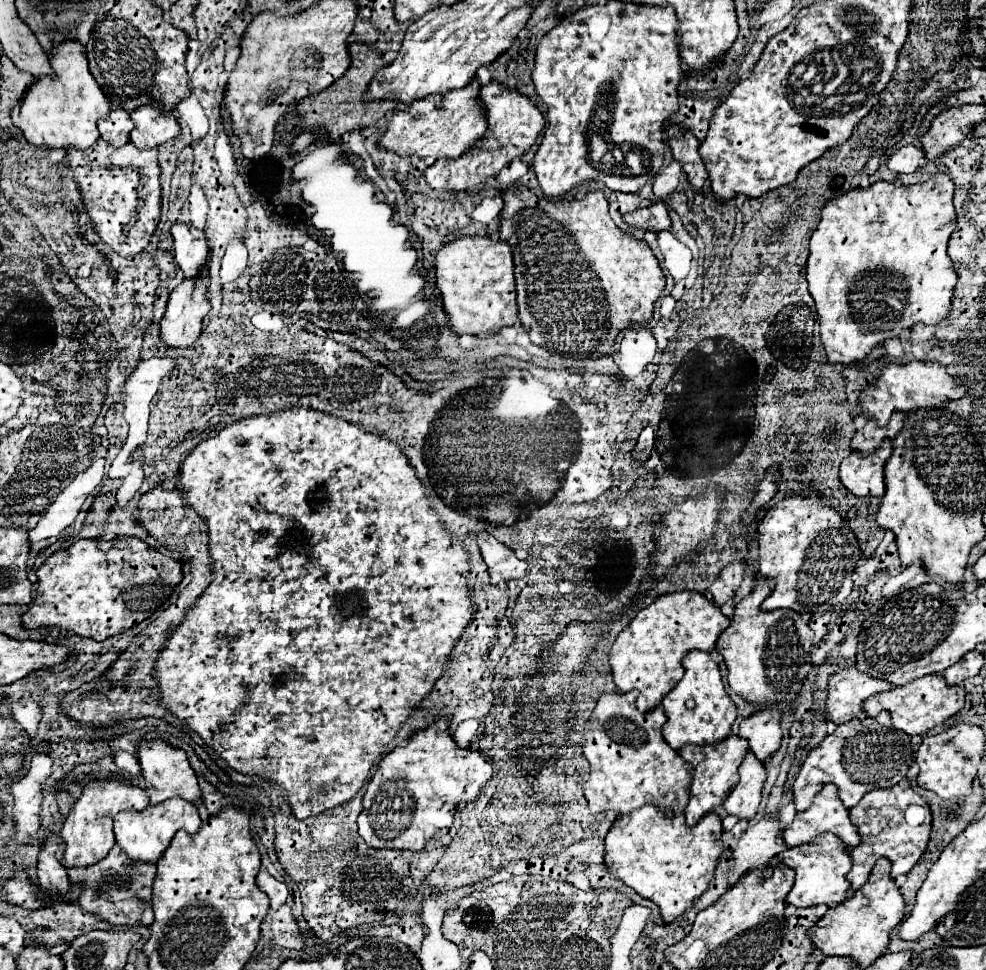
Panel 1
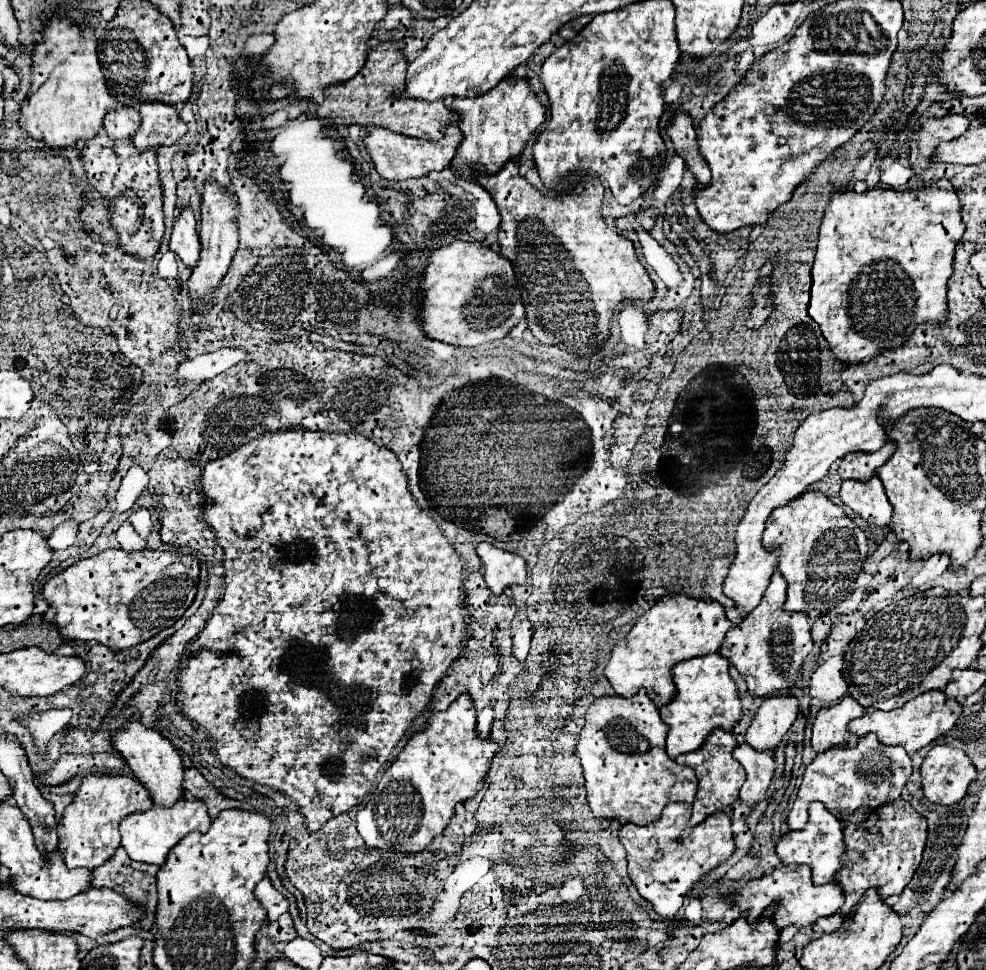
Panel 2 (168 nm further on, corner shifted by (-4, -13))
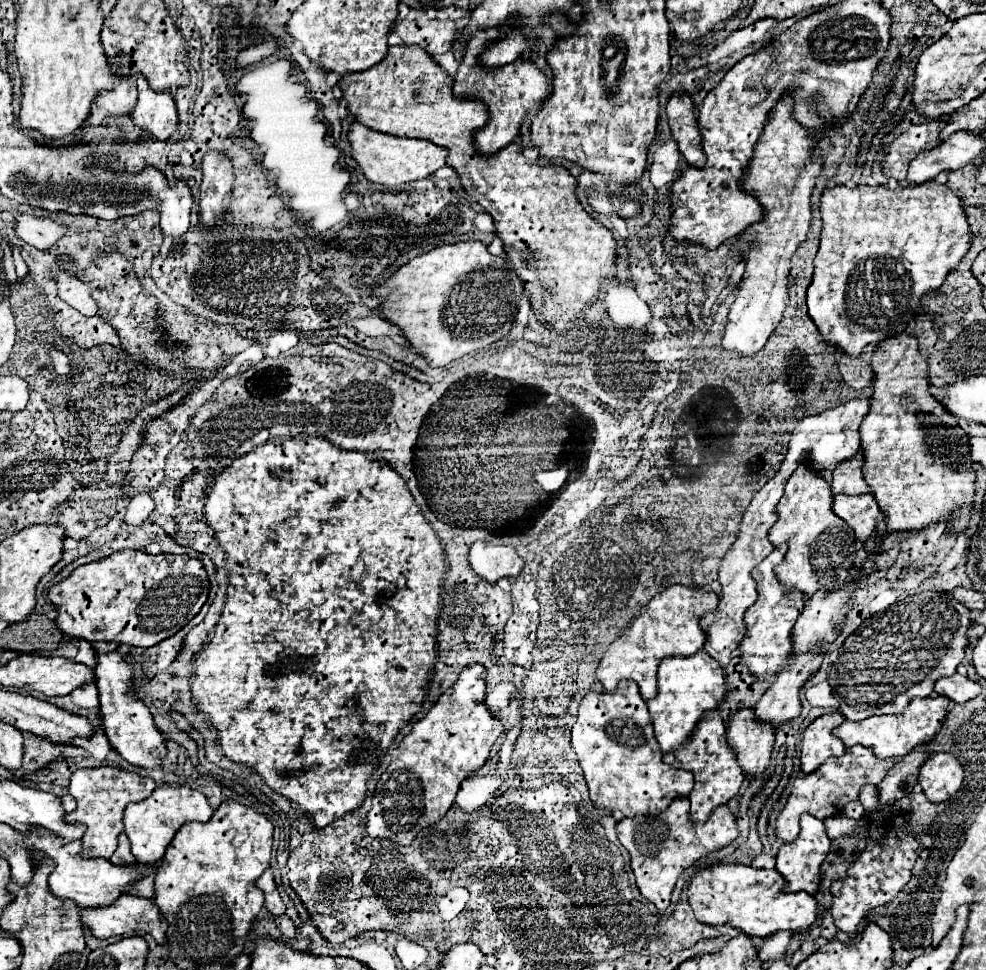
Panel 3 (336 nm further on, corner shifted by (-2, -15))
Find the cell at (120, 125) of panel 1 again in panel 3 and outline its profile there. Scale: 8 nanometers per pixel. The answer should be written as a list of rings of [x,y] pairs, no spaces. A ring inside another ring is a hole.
[[[122,80],[112,92],[100,92],[96,106],[106,112],[108,116],[130,116],[136,106],[136,84],[134,80]]]

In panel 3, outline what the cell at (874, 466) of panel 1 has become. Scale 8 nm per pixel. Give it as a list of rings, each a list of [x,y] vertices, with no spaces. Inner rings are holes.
[[[836,494],[834,496],[834,512],[854,528],[856,540],[866,542],[876,522],[880,520],[882,512],[878,508],[878,502],[872,494],[860,494],[860,496],[848,496],[848,494]]]

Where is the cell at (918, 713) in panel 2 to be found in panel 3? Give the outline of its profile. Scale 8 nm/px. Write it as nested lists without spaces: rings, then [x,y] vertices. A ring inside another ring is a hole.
[[[928,696],[928,698],[914,698],[902,714],[880,714],[880,716],[870,716],[866,720],[850,722],[846,720],[842,726],[834,728],[834,734],[850,748],[854,744],[870,746],[880,758],[902,758],[916,746],[922,746],[930,742],[938,730],[944,726],[946,714],[948,714],[948,704],[944,696]]]

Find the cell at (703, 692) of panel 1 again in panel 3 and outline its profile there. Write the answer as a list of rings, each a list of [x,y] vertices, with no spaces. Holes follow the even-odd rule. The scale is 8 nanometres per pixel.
[[[700,650],[688,658],[670,656],[662,660],[658,668],[658,696],[646,702],[660,750],[662,752],[680,750],[680,746],[684,746],[690,740],[698,720],[708,710],[716,710],[726,696],[728,696],[728,686],[724,668],[712,656],[708,656],[708,652]]]

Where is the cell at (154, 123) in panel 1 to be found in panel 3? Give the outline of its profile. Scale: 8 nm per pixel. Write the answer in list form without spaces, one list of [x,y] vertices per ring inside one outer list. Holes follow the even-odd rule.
[[[138,76],[138,102],[132,120],[144,134],[158,140],[168,140],[180,124],[170,92],[154,92],[144,76]]]

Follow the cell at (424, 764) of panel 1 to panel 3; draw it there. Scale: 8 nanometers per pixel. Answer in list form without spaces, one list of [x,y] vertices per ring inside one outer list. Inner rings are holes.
[[[470,664],[470,668],[466,668],[460,674],[452,690],[442,694],[438,702],[432,706],[432,710],[420,722],[414,724],[412,732],[398,746],[400,760],[394,760],[376,784],[376,792],[372,796],[372,808],[366,814],[364,822],[366,836],[388,838],[392,842],[408,846],[426,826],[434,826],[450,810],[456,792],[460,790],[460,784],[486,764],[492,744],[504,732],[504,726],[498,720],[494,720],[488,708],[484,706],[484,694],[486,694],[484,668],[480,664]]]

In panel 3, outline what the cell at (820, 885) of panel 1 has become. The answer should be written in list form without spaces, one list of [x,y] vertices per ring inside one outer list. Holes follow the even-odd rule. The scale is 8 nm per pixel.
[[[718,864],[698,872],[688,888],[688,902],[696,914],[696,920],[720,926],[732,924],[748,936],[770,936],[780,930],[798,932],[816,922],[820,904],[816,896],[808,892],[784,892],[786,880],[776,870],[754,870],[744,864]]]

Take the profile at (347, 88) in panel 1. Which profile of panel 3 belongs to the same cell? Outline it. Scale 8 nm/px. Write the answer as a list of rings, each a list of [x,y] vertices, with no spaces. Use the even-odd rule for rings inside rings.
[[[390,46],[382,62],[374,64],[364,72],[342,76],[340,90],[344,94],[342,98],[346,100],[350,114],[364,126],[392,136],[428,140],[436,146],[448,148],[448,166],[458,172],[464,190],[494,218],[496,234],[504,242],[504,258],[512,264],[512,268],[524,282],[532,312],[536,314],[540,324],[544,324],[556,334],[574,334],[580,324],[592,324],[596,312],[590,314],[588,308],[598,300],[600,288],[606,282],[614,282],[616,278],[618,242],[608,228],[604,228],[586,214],[586,210],[576,198],[578,182],[564,166],[528,164],[518,144],[510,144],[508,148],[496,152],[490,158],[480,156],[474,150],[470,132],[486,124],[486,108],[482,108],[482,104],[474,104],[474,100],[454,98],[448,74],[442,72],[442,68],[432,62],[432,58],[420,46]]]

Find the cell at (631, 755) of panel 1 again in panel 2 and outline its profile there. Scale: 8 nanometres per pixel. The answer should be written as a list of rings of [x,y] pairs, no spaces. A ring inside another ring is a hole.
[[[640,690],[632,698],[622,696],[602,696],[592,702],[584,714],[584,726],[578,734],[578,744],[574,754],[580,758],[586,778],[588,804],[598,818],[626,818],[632,824],[646,826],[654,822],[666,804],[670,802],[694,802],[698,778],[692,768],[676,764],[666,754],[666,732],[668,726],[660,720],[658,708],[646,696],[646,690]]]

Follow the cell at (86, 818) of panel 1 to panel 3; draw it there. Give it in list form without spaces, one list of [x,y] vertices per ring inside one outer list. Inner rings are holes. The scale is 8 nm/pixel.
[[[100,766],[100,768],[82,768],[76,770],[70,778],[68,794],[78,802],[76,810],[66,814],[64,820],[68,824],[80,822],[86,826],[86,832],[82,836],[82,858],[110,858],[118,846],[118,834],[124,830],[122,824],[122,812],[128,804],[146,800],[154,792],[156,784],[152,778],[144,778],[136,772],[126,772],[120,768]]]

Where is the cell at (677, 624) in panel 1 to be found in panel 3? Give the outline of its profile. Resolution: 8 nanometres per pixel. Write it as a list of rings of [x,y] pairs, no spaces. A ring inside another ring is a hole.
[[[670,586],[654,596],[642,614],[616,638],[602,656],[596,676],[604,684],[606,692],[614,692],[620,680],[634,680],[640,686],[644,700],[652,700],[658,694],[656,670],[668,656],[692,656],[704,648],[706,632],[700,628],[700,618],[706,612],[718,608],[718,596],[686,586]]]

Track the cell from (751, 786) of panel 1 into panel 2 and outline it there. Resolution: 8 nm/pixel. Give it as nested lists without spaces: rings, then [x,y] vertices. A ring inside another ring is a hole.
[[[740,742],[734,748],[732,756],[746,770],[746,782],[740,788],[740,800],[744,800],[752,808],[760,800],[764,800],[764,796],[766,796],[768,784],[772,780],[774,768],[776,768],[774,756],[770,752],[760,754],[758,750],[752,750],[752,746],[748,746],[748,742]]]

